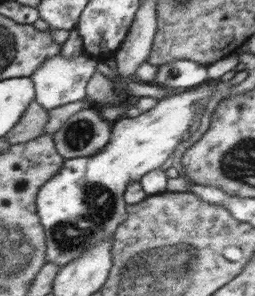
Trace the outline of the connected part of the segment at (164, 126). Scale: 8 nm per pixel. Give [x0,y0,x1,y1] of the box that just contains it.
[37,83,211,268]

